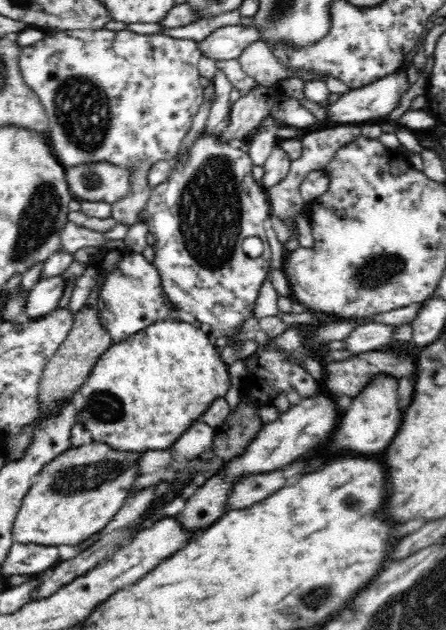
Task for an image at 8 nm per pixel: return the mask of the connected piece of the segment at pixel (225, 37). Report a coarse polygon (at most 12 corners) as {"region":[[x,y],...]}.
{"region":[[228,25],[197,43],[214,61],[239,59],[259,41],[256,26]]}

